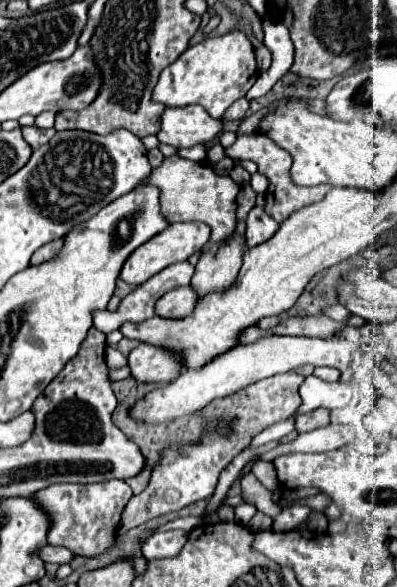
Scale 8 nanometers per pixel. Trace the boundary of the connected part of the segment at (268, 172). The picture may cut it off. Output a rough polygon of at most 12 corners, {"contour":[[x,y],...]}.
{"contour":[[259,132],[239,134],[229,158],[253,160],[270,184],[265,212],[283,222],[322,200],[329,184],[301,187],[291,156]]}

